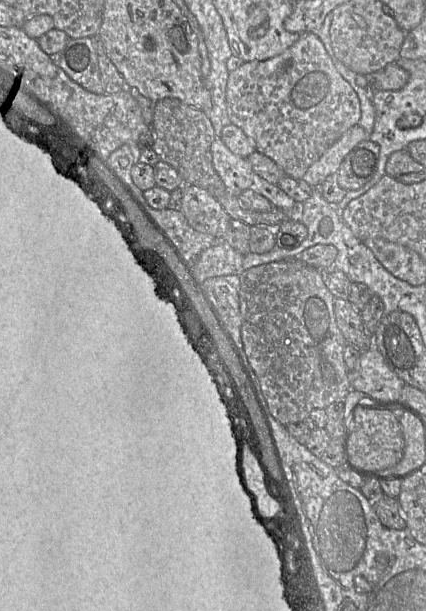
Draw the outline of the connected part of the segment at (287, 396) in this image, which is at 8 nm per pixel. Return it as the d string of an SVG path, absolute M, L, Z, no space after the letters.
M296 257L255 266L239 276L243 347L270 413L286 427L304 422L315 409L326 409L333 402L344 402L352 390L344 361L347 341L336 323L335 297L325 284L324 272Z

